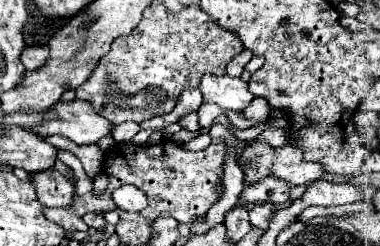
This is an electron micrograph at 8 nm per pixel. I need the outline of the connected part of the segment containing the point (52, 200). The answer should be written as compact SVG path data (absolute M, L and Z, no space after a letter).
M45 170L45 172L35 172L31 174L33 186L37 192L37 198L43 206L49 208L61 208L69 206L73 198L73 184L57 170Z

